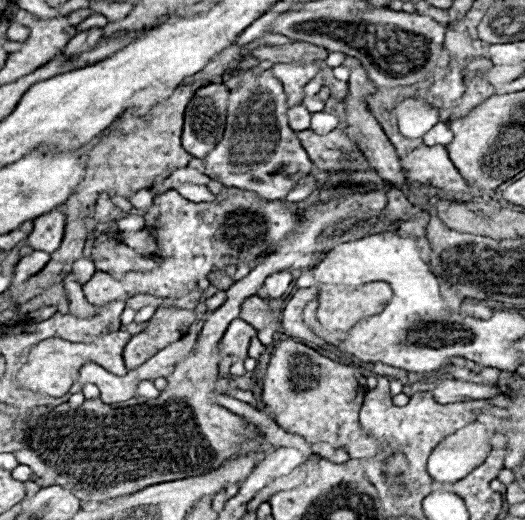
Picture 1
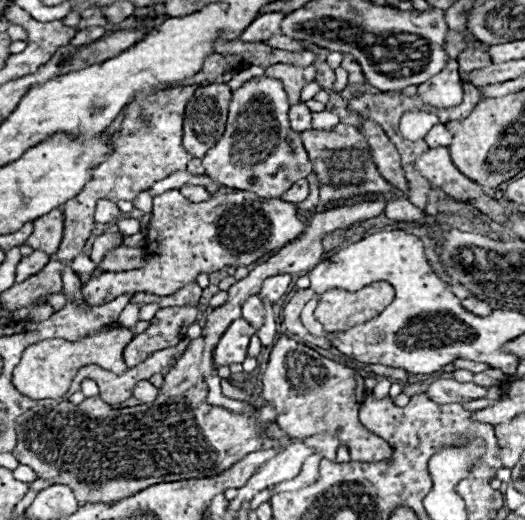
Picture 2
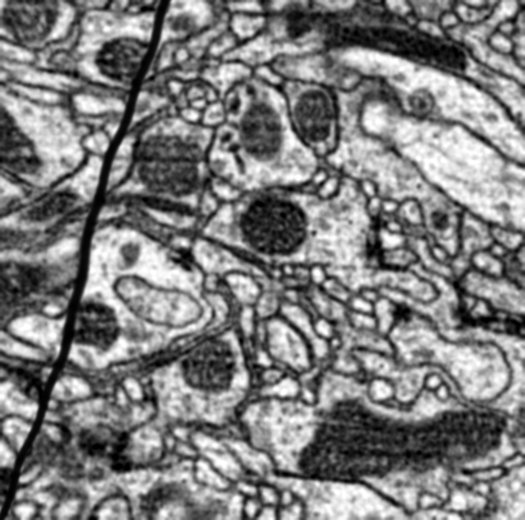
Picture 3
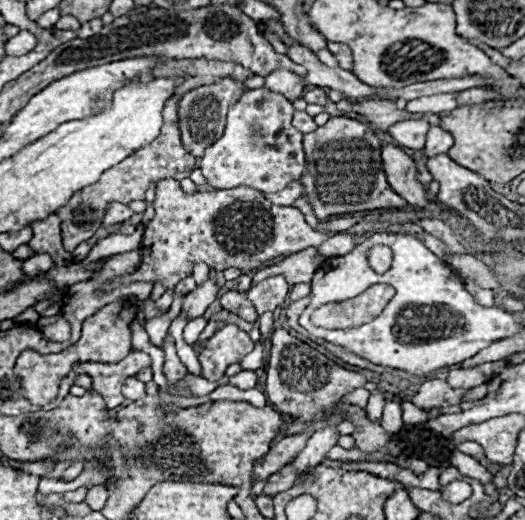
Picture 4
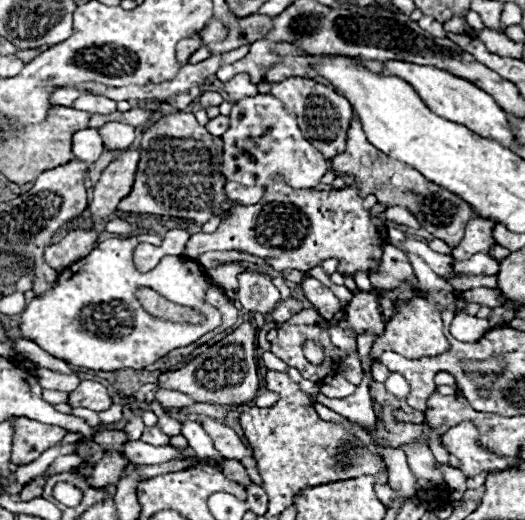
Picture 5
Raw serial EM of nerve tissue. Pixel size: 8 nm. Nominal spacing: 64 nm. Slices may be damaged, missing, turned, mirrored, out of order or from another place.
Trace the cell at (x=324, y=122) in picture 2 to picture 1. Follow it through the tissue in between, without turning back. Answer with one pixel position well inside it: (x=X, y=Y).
(x=321, y=123)

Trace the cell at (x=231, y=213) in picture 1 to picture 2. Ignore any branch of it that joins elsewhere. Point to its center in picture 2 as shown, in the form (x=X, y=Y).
(x=183, y=239)

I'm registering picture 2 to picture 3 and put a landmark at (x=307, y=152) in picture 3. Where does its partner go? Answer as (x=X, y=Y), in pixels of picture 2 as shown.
(x=212, y=154)

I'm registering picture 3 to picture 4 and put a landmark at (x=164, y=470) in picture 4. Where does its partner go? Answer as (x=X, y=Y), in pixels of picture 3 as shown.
(x=356, y=468)

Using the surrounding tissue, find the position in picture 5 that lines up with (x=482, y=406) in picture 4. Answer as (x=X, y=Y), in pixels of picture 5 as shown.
(x=42, y=406)

